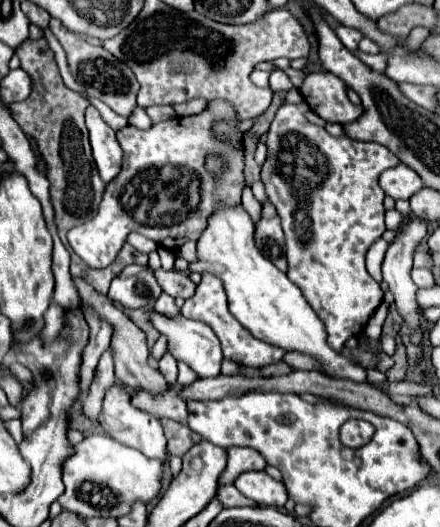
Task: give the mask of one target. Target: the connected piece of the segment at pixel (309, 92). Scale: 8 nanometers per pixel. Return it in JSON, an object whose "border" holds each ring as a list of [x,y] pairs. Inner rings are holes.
{"border":[[[312,72],[306,76],[300,94],[308,102],[310,110],[314,110],[326,122],[350,124],[360,118],[362,106],[356,106],[346,96],[346,84],[330,72]]]}

